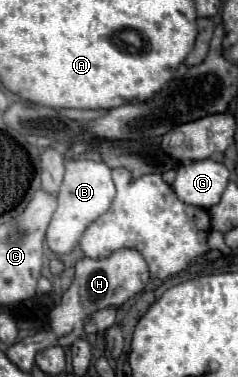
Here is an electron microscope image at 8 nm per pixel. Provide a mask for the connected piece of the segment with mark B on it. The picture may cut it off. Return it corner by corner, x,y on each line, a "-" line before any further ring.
73,159
65,163
65,179
59,189
59,205
51,217
51,223
47,227
47,247
55,255
67,255
71,253
85,229
103,215
115,197
115,185
111,179
111,169
93,159

